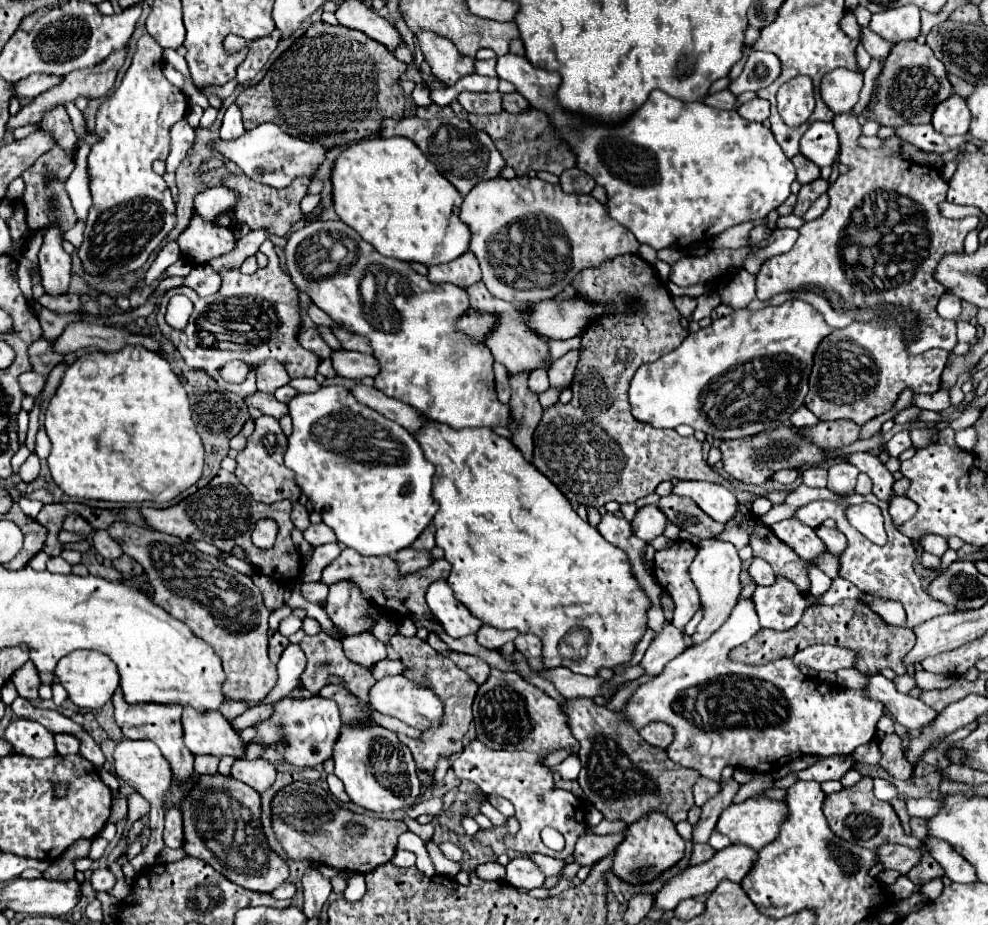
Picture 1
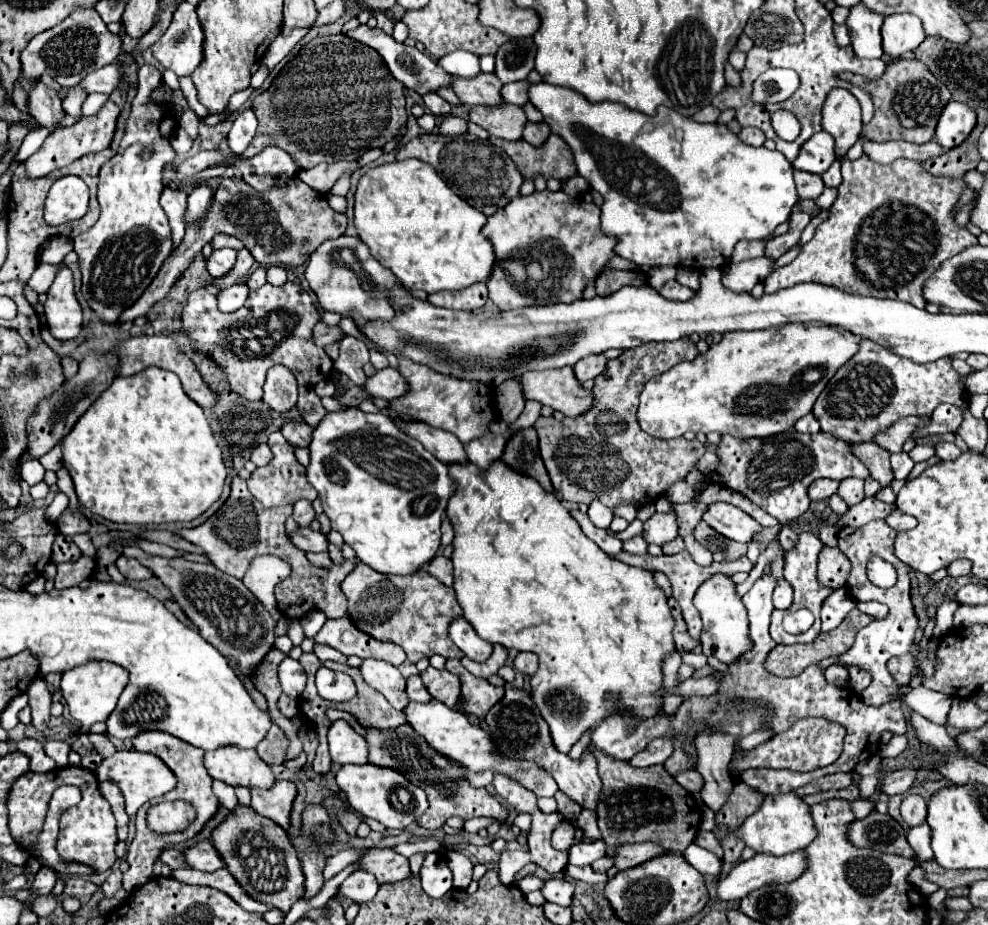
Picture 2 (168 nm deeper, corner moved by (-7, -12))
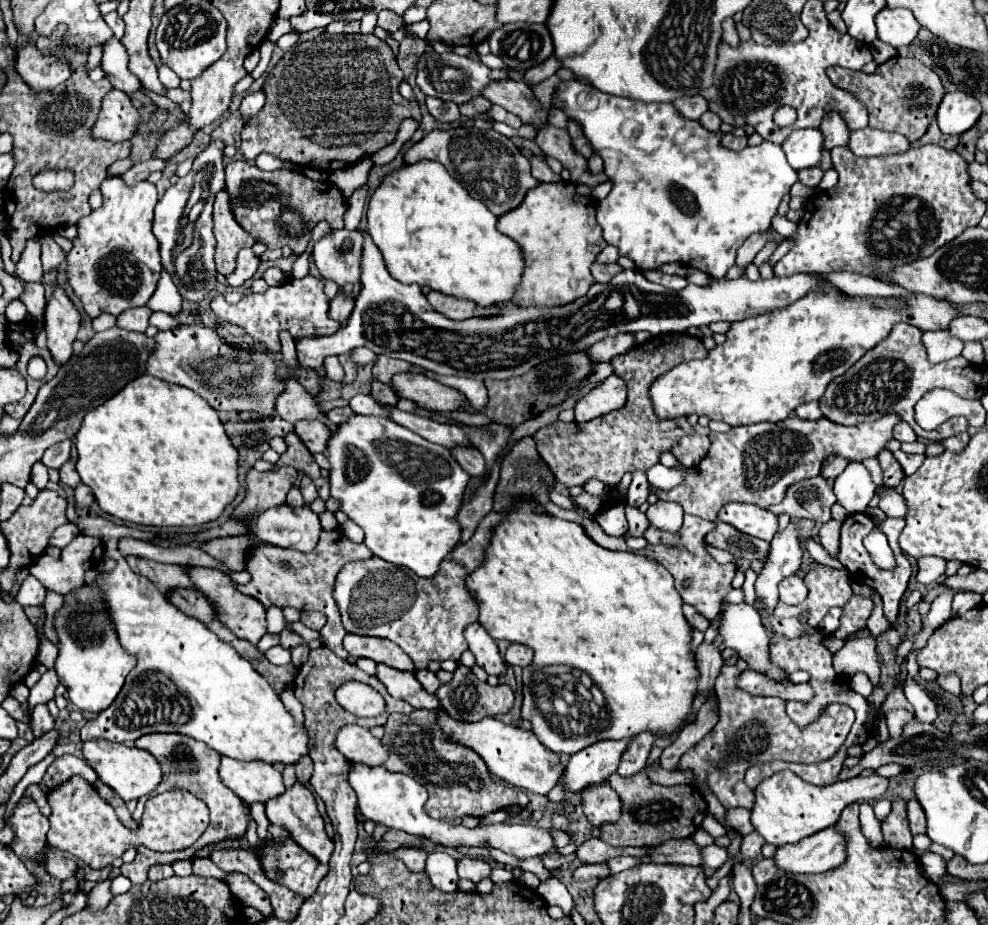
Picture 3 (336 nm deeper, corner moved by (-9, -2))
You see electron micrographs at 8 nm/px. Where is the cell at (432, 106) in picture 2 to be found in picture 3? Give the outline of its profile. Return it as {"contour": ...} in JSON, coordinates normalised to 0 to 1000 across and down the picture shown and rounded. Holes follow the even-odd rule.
{"contour":[[[431,106],[431,115],[433,115],[433,121],[439,125],[439,130],[449,132],[449,134],[457,134],[457,132],[466,130],[466,125],[468,125],[460,110],[449,110],[443,106]]]}

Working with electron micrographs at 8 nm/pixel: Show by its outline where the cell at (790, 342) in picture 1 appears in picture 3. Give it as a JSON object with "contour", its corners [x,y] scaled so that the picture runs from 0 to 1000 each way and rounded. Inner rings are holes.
{"contour":[[[832,307],[832,311],[824,311],[824,316],[818,316],[812,324],[806,324],[804,329],[787,337],[775,337],[767,344],[755,344],[743,348],[737,357],[735,370],[719,378],[717,387],[692,391],[674,402],[672,406],[668,406],[658,417],[662,445],[672,454],[706,448],[706,450],[717,450],[719,454],[733,454],[739,461],[789,456],[798,452],[806,443],[806,439],[828,432],[834,426],[836,417],[846,406],[852,406],[881,376],[897,368],[905,350],[917,348],[937,359],[937,357],[953,357],[957,355],[957,350],[962,350],[962,346],[966,346],[966,342],[974,342],[974,335],[970,335],[960,324],[949,324],[933,318],[921,318],[915,320],[913,324],[917,324],[921,333],[917,333],[917,337],[905,337],[903,333],[885,333],[885,329],[877,329],[877,324],[858,322],[844,309]]]}

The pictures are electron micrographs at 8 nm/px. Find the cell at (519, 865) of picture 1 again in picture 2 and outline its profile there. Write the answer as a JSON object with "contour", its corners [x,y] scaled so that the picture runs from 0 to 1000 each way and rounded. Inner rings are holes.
{"contour":[[[555,949],[555,951],[551,951],[551,958],[547,960],[547,964],[555,975],[561,975],[567,979],[577,979],[581,958],[571,949]]]}

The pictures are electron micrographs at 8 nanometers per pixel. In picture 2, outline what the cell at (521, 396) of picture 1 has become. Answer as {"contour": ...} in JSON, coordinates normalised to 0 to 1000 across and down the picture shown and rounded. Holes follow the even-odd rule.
{"contour":[[[540,463],[534,465],[522,465],[524,469],[518,469],[518,474],[514,474],[508,497],[518,504],[520,508],[538,515],[540,519],[545,519],[549,523],[549,528],[553,528],[555,532],[559,532],[559,523],[555,517],[555,510],[551,506],[551,499],[547,495],[547,486],[545,486],[545,469]]]}

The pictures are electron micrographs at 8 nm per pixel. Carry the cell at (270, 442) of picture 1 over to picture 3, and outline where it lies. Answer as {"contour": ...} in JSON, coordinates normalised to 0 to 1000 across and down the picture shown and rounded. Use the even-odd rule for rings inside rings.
{"contour":[[[291,469],[289,480],[291,486],[283,493],[281,504],[296,504],[300,508],[308,508],[308,512],[318,519],[320,528],[326,528],[326,541],[331,542],[334,537],[334,521],[328,519],[328,515],[324,512],[324,504],[318,499],[318,493],[312,489],[312,484],[300,469]]]}

